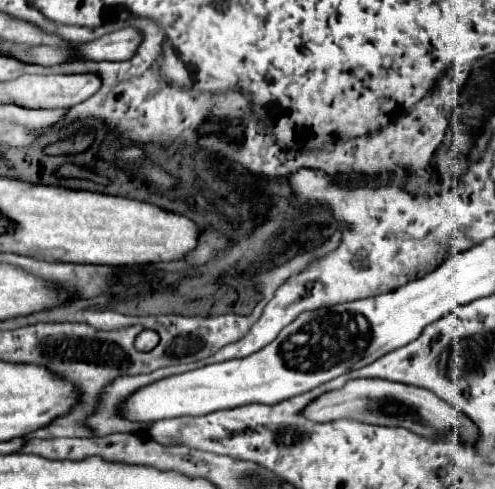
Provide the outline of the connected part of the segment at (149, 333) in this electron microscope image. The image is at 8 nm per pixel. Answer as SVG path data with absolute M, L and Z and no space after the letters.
M143 330L135 340L135 348L139 350L151 350L155 344L159 344L159 336L153 330Z

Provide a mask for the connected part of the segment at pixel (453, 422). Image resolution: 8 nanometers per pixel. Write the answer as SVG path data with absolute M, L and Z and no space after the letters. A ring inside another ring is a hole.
M379 378L349 380L343 388L327 392L327 394L319 396L317 400L313 400L303 410L303 414L309 420L315 420L315 422L355 418L355 420L363 420L367 424L403 426L403 428L411 428L411 432L419 432L421 436L427 436L427 438L437 438L439 434L447 432L449 428L457 428L465 442L477 442L479 440L479 432L473 426L473 422L467 416L461 416L447 402L439 400L433 392L417 388L417 386L379 380Z

